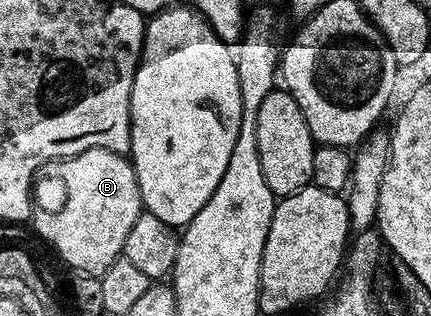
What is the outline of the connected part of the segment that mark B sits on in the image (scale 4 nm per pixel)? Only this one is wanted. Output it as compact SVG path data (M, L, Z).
M91 149L76 157L49 161L46 173L49 177L44 181L45 187L64 193L64 202L57 209L35 210L37 231L56 248L57 255L72 271L104 273L123 254L126 235L130 235L134 219L142 212L140 188L131 160L109 149Z

